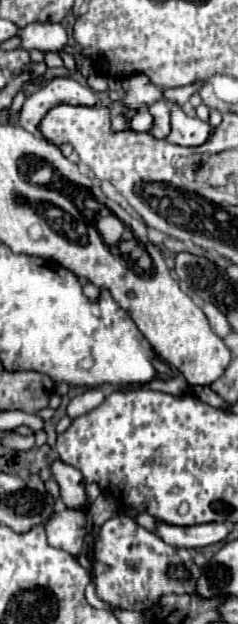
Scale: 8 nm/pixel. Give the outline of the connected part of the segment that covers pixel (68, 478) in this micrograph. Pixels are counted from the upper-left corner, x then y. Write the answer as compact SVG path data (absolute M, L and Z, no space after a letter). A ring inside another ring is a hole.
M56 460L52 464L52 474L60 486L60 498L64 502L66 508L76 508L76 510L88 510L90 500L86 496L86 486L84 486L84 478L82 474L64 464L62 460Z

